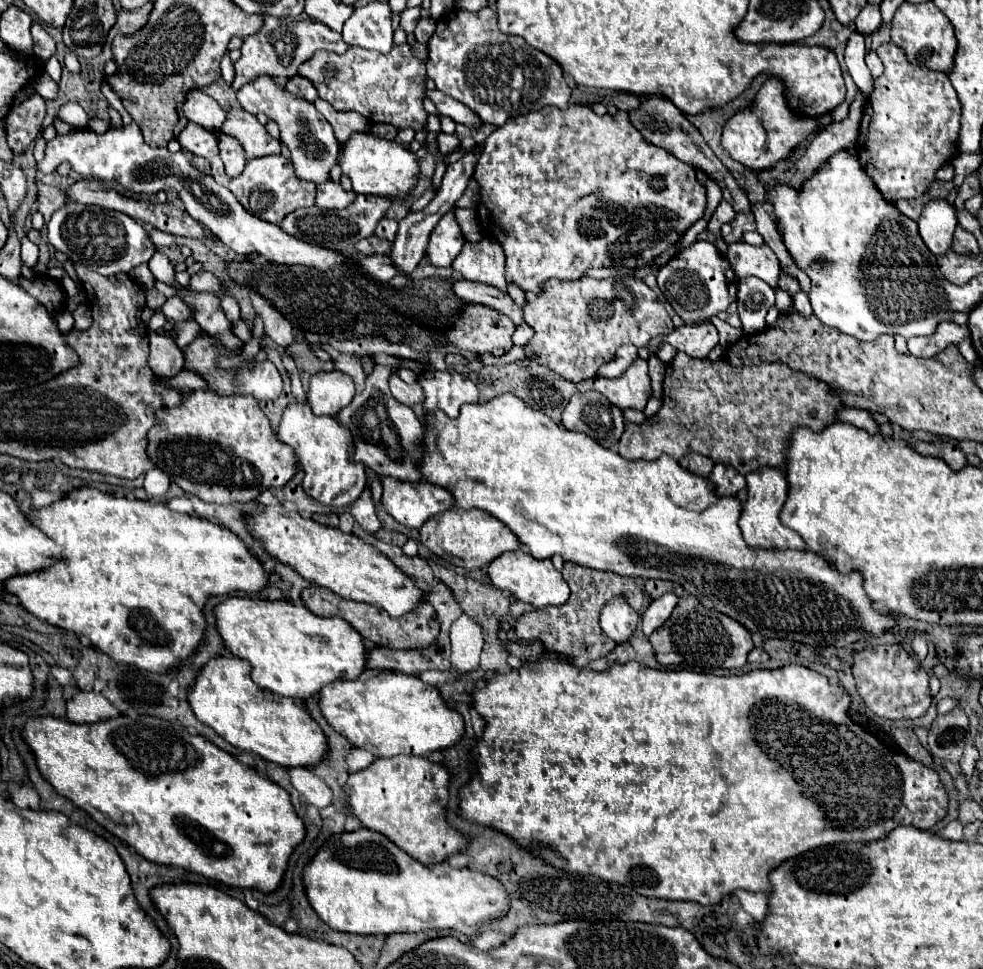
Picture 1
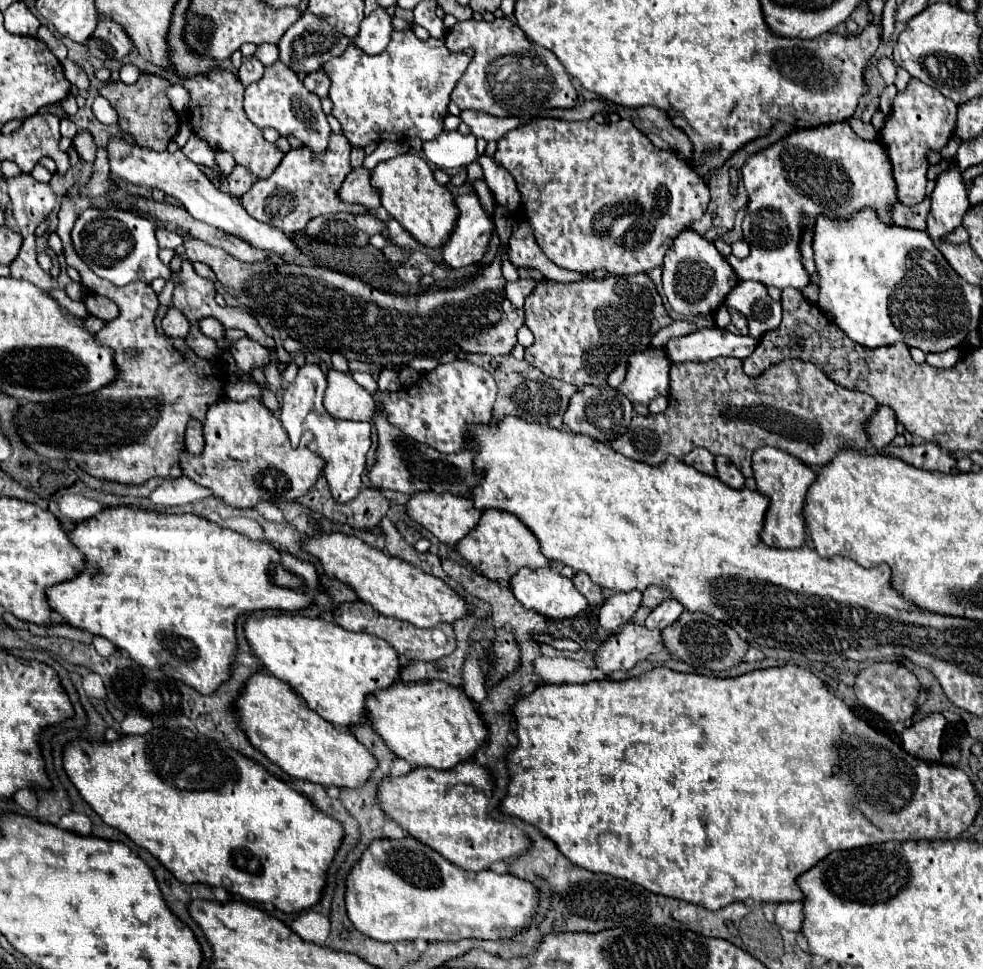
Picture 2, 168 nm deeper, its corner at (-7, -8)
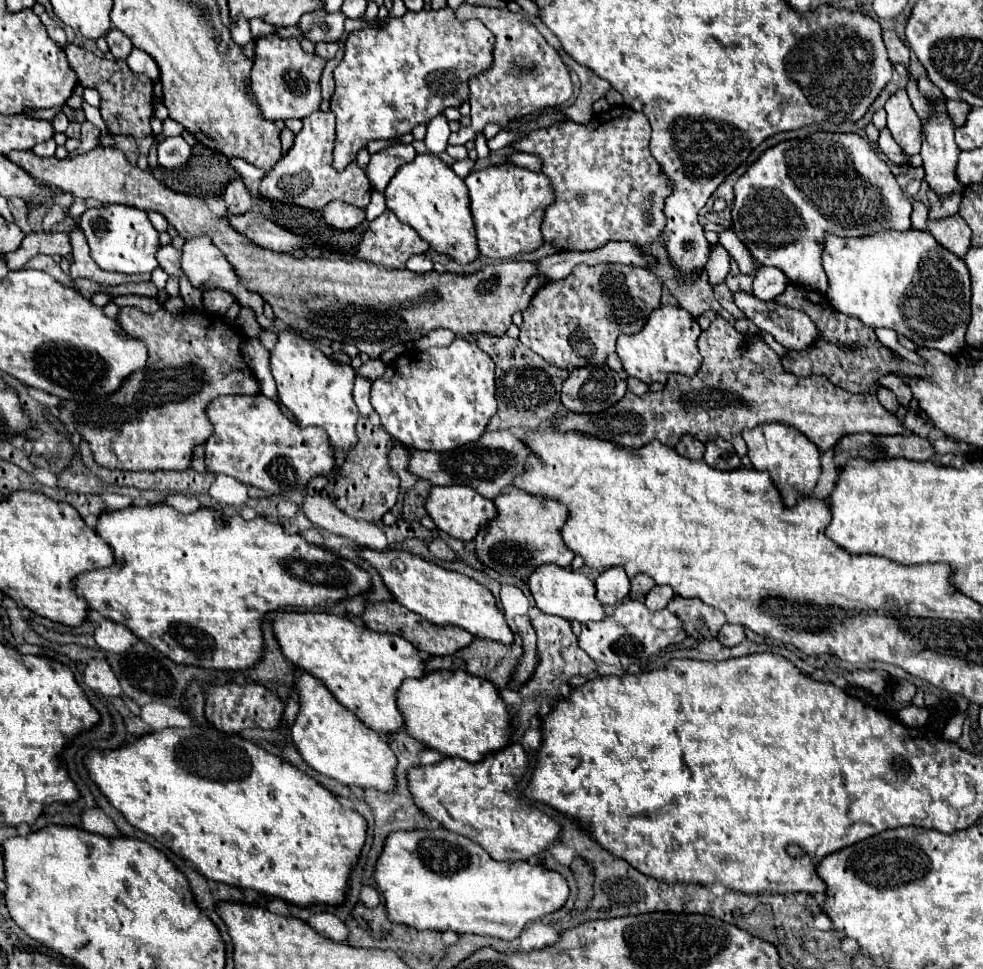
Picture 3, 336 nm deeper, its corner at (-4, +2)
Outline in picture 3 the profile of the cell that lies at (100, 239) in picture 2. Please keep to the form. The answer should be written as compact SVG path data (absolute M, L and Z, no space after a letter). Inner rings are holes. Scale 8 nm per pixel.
M106 204L102 208L90 208L80 216L80 230L88 240L92 260L106 272L150 274L158 266L158 232L154 230L144 210L124 204Z

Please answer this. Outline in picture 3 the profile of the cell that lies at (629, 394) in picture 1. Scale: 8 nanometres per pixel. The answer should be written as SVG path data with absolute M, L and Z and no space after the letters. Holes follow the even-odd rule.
M660 306L650 314L650 320L646 322L646 328L642 332L632 336L620 336L618 338L618 356L624 366L624 374L628 378L636 378L644 384L660 382L664 384L670 374L694 374L700 368L702 356L698 352L696 340L700 336L700 326L692 314L678 306Z

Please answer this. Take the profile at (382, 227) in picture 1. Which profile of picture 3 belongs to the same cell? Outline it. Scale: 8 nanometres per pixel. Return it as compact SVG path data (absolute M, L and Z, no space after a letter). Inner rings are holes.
M372 192L372 200L370 200L370 204L366 206L368 220L374 220L374 218L376 218L376 216L380 216L384 210L386 210L384 194L382 194L382 192Z

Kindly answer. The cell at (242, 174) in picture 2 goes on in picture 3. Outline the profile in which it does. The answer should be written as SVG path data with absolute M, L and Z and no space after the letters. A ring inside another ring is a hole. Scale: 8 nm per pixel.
M240 178L232 180L232 182L226 186L224 200L226 200L228 212L234 212L234 214L242 214L242 212L248 212L248 210L252 208L250 192L246 190L246 186L244 186L244 182L242 182Z

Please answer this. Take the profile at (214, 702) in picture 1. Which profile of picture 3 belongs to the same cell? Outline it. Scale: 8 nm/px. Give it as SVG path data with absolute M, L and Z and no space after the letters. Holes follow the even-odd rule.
M306 672L292 682L292 690L298 692L300 712L294 724L288 728L290 740L310 768L346 786L378 790L388 790L394 786L396 756L378 736L378 732L362 724L354 714L350 714L350 710L344 710L334 696L330 696L324 684Z

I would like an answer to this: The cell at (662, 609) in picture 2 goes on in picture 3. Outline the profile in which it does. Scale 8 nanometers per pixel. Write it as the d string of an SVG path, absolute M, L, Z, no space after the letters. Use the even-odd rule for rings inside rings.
M654 586L648 594L646 594L646 608L652 612L658 612L662 608L668 606L668 602L674 598L674 592L670 586Z

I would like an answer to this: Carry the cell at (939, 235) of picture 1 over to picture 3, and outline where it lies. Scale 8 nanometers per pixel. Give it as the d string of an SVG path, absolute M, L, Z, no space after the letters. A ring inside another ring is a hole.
M944 102L934 106L936 116L924 126L922 140L922 160L924 160L924 180L930 190L938 196L962 194L964 186L956 176L956 164L960 148L954 142L954 128L946 116Z

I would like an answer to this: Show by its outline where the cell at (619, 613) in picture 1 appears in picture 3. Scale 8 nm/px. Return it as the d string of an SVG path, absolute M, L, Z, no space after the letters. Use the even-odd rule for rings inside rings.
M608 568L598 576L596 590L598 600L604 606L616 606L630 592L630 578L626 576L626 572L622 572L622 568Z

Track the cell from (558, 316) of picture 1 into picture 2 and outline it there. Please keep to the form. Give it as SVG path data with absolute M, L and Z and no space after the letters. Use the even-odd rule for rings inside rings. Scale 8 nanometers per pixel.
M647 274L633 276L607 276L603 280L577 280L577 282L543 282L537 290L525 300L525 324L535 336L535 342L525 348L525 360L537 366L545 376L569 382L577 388L585 384L601 386L607 382L607 376L613 368L627 360L633 350L647 350L651 336L673 322L667 314L661 296L655 290L653 280ZM619 340L627 340L629 350L619 346Z

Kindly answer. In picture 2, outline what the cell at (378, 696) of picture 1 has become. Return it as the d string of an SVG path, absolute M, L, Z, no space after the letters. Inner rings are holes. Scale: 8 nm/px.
M397 682L397 686L379 690L375 696L369 696L367 710L375 732L399 758L405 758L413 766L431 766L439 770L453 768L459 762L471 760L475 752L487 742L487 726L479 716L475 702L461 688L449 686L447 682Z

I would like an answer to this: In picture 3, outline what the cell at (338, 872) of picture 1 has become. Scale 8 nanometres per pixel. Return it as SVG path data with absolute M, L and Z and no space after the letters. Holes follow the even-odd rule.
M444 828L388 834L376 862L374 880L384 896L388 920L394 924L406 924L416 930L452 930L458 934L496 936L502 940L518 938L528 922L558 910L570 894L566 880L558 872L528 862L496 862L478 848L478 844L464 836L452 836L444 832Z

